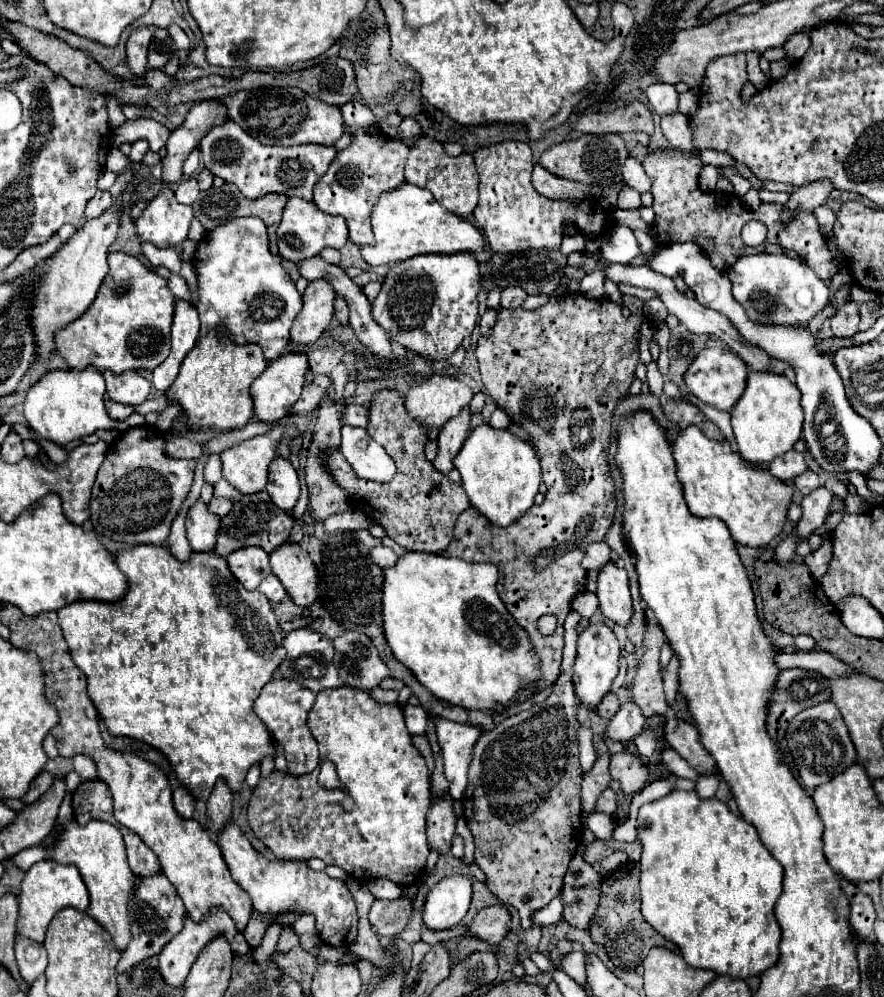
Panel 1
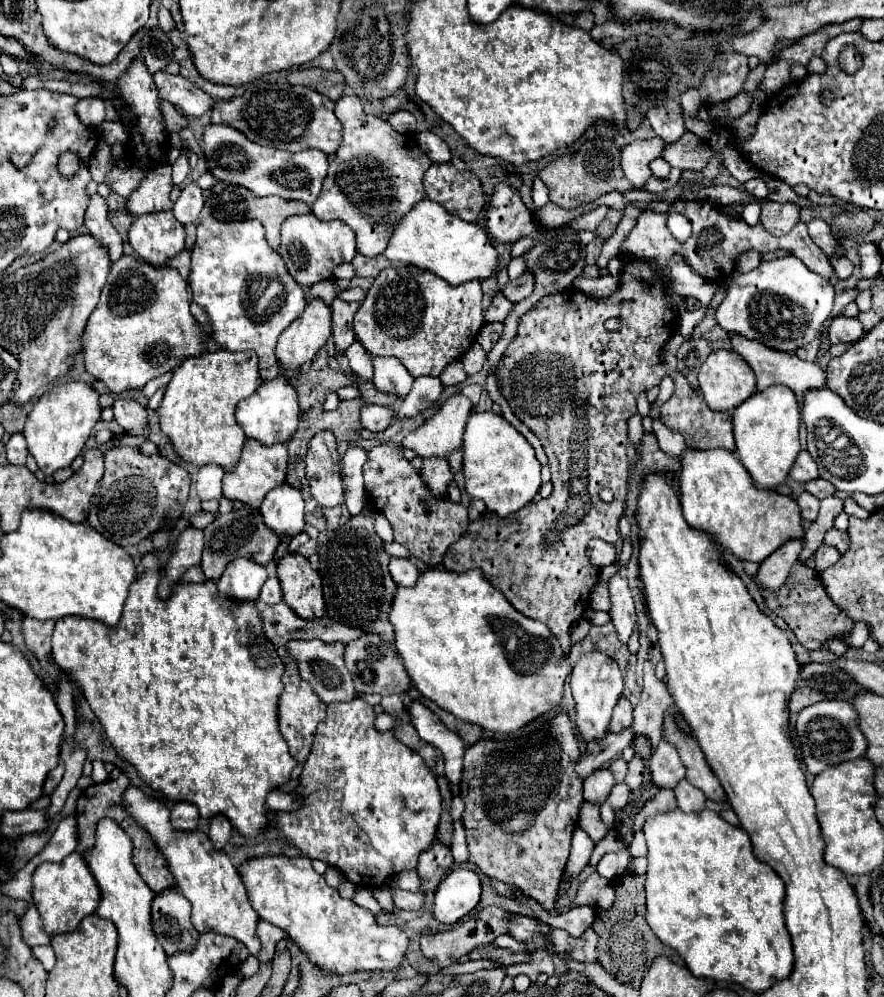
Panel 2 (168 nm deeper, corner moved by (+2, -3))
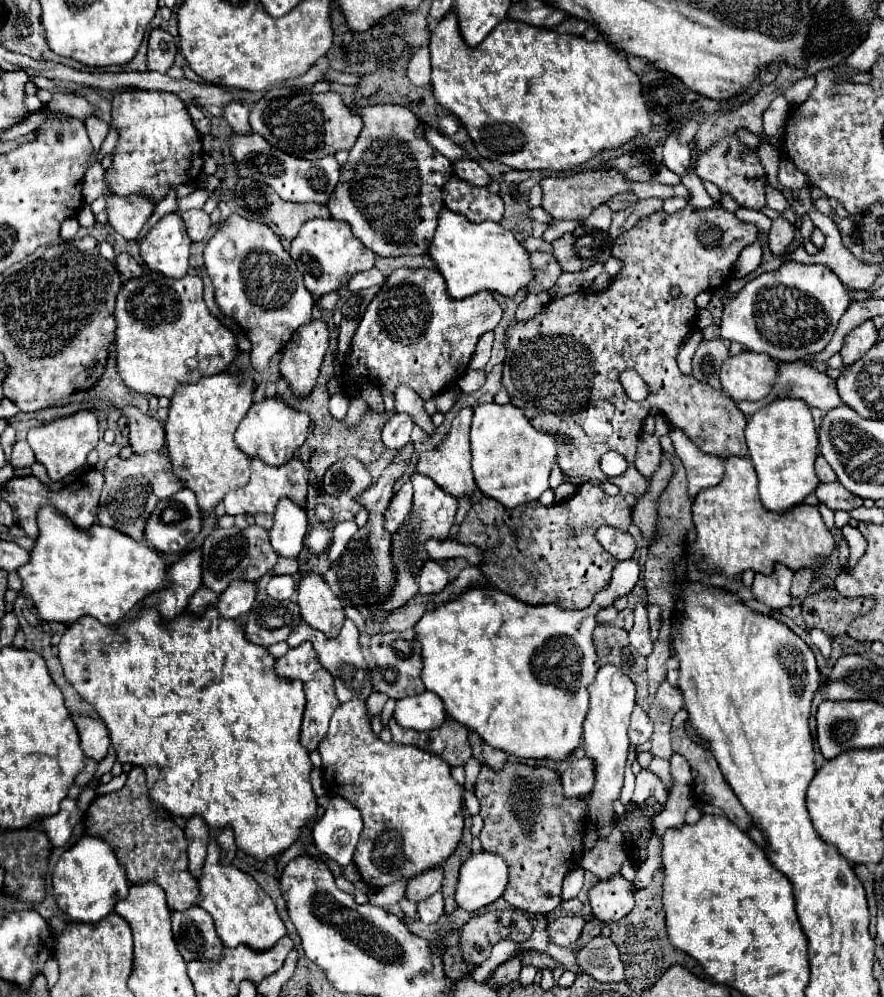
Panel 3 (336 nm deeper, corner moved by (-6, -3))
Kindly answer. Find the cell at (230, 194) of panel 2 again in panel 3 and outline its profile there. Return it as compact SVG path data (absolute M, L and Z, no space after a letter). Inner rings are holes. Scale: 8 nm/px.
M240 179L238 185L236 185L236 191L238 191L238 197L236 201L246 207L250 211L252 217L256 217L256 221L262 221L262 223L272 223L278 231L278 235L284 239L284 241L292 241L300 227L310 221L310 219L316 219L316 217L324 217L328 219L330 217L330 211L326 205L320 205L320 203L288 203L284 199L280 199L268 185L260 183L260 181L252 181L252 179Z

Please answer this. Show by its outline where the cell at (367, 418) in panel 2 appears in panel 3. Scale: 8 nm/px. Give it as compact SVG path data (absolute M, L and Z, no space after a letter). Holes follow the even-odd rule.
M394 413L382 429L382 441L388 449L402 449L410 441L410 431L412 419L408 419L404 413Z

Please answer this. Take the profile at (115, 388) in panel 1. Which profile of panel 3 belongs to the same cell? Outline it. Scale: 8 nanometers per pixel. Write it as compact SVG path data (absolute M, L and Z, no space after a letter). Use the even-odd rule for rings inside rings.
M124 407L122 413L128 417L130 447L134 453L144 455L150 451L160 451L164 447L164 427L158 419L142 413L136 407Z

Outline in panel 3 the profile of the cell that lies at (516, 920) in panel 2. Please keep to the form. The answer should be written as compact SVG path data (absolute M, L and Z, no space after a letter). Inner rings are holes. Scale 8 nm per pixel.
M574 915L574 917L558 917L554 923L548 925L548 933L550 933L550 939L556 945L574 947L580 941L584 925L586 925L584 917L578 917L578 915Z

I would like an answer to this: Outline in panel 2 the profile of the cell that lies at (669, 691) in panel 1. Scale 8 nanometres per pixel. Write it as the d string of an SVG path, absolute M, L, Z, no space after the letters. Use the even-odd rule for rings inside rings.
M662 739L650 759L650 769L652 769L652 781L656 787L670 787L674 789L678 785L680 779L684 779L686 775L686 767L680 761L678 751L666 741Z

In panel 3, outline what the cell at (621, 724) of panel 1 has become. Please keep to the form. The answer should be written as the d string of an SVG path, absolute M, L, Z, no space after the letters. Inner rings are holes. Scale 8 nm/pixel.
M586 757L580 761L574 761L564 773L562 773L562 793L564 797L586 797L594 785L594 765Z

